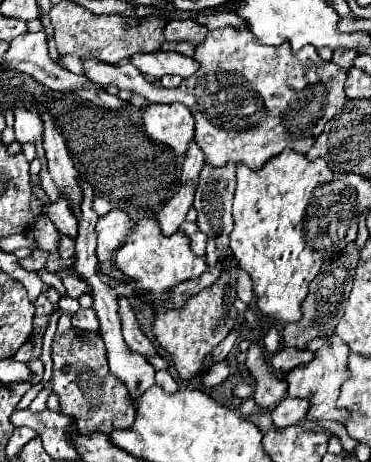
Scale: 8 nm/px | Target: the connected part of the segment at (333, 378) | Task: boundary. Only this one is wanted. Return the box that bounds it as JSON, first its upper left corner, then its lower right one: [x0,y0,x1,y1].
[285,331,351,423]

